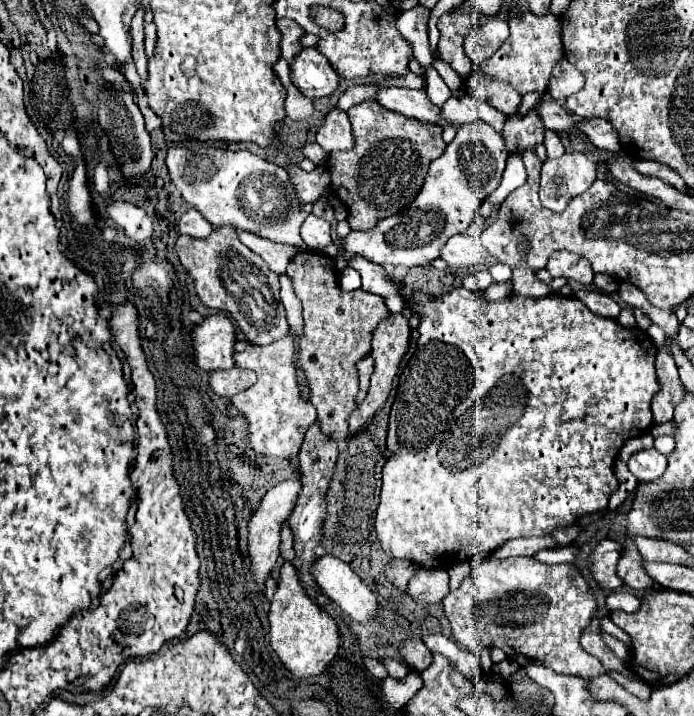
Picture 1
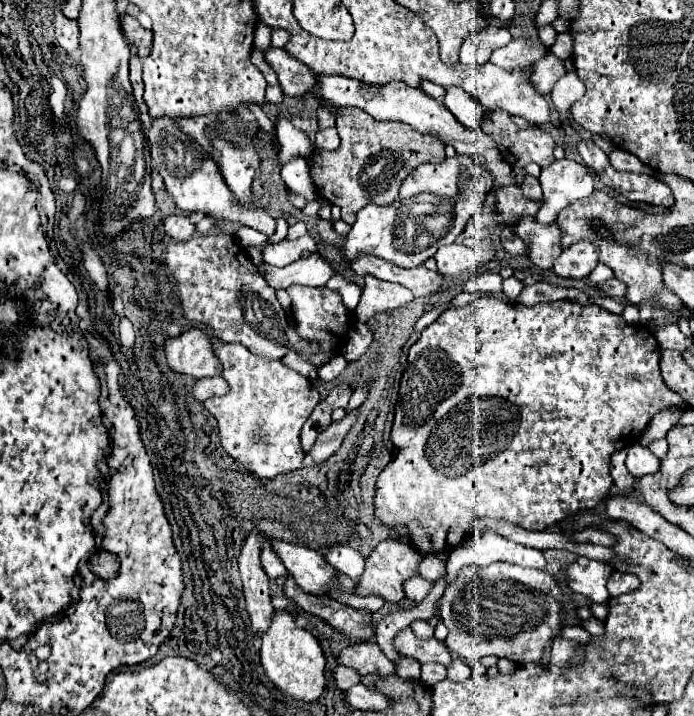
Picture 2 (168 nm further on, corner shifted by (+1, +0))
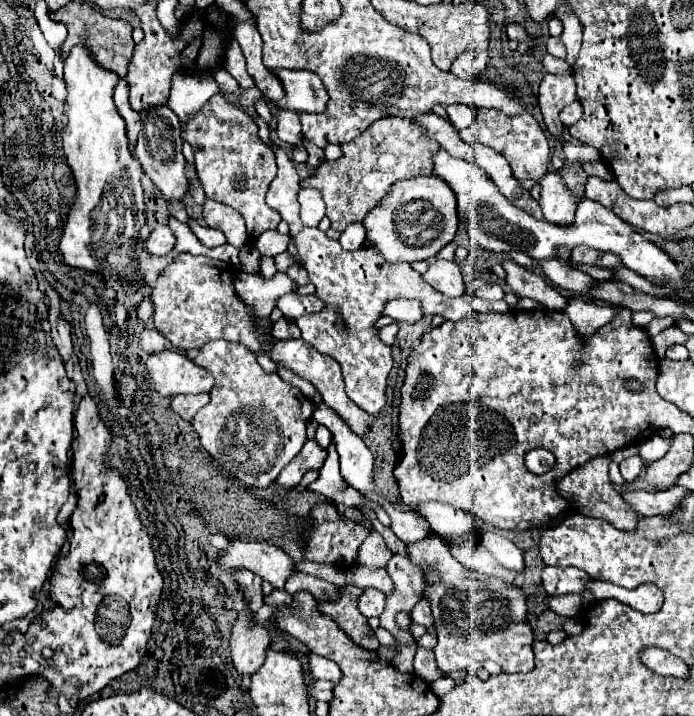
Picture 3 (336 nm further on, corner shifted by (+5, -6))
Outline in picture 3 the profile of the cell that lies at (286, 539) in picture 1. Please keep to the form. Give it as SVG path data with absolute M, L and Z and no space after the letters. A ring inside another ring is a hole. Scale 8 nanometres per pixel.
M241 571L241 575L235 577L237 589L243 593L243 599L249 603L249 611L259 611L263 607L263 593L261 593L261 579L253 575L251 571Z

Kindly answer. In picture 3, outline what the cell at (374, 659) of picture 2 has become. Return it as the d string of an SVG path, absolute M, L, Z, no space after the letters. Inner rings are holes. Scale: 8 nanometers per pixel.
M309 655L309 677L311 679L325 679L331 683L337 683L337 679L341 677L341 671L337 667L337 663L333 663L331 659L319 657L319 655Z

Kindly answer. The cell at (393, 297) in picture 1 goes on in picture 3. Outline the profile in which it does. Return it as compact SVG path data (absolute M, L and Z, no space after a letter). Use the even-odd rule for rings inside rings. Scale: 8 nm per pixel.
M395 299L395 301L389 301L385 305L383 315L389 315L395 321L403 321L403 323L417 323L417 321L423 319L421 303L417 299Z

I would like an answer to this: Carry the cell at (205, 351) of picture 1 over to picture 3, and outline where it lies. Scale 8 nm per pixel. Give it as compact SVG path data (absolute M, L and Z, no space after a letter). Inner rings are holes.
M179 351L155 353L147 359L145 367L155 391L163 397L181 393L209 393L213 387L213 377Z

